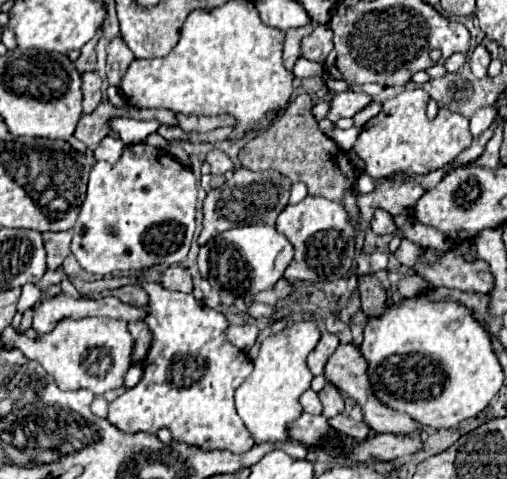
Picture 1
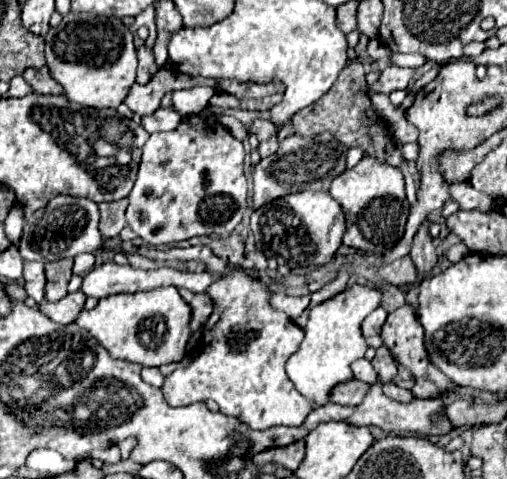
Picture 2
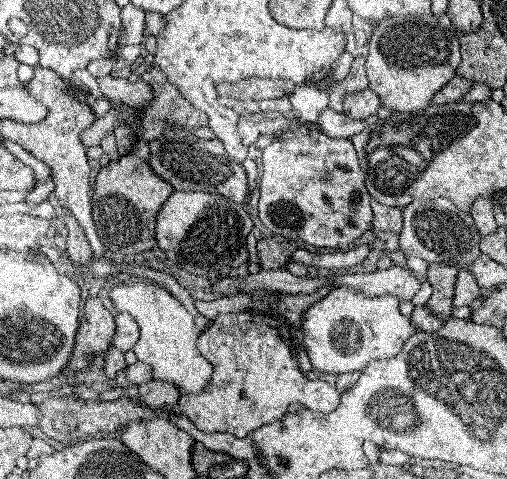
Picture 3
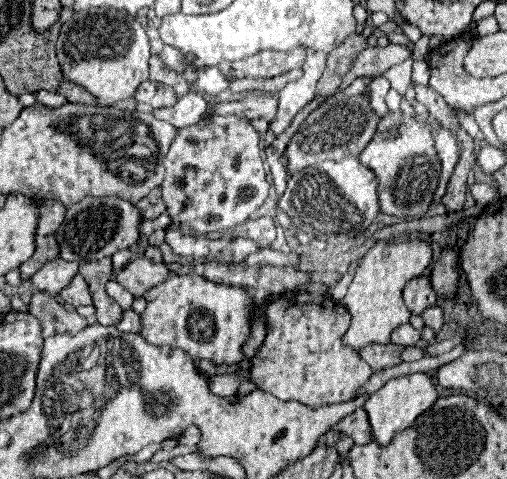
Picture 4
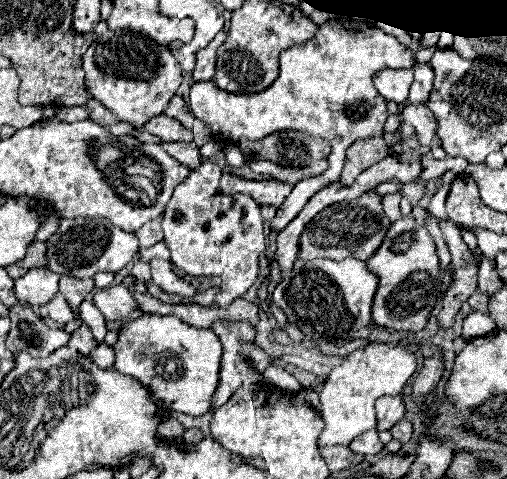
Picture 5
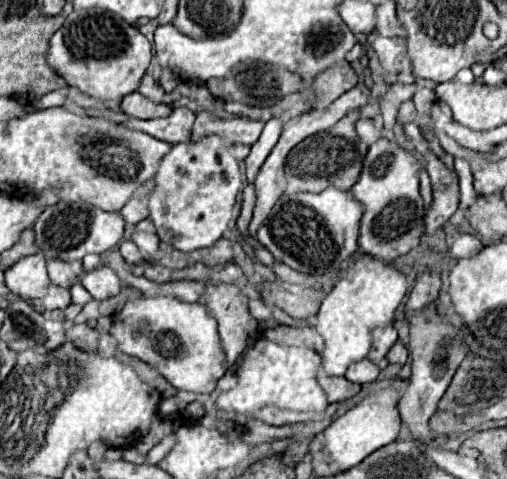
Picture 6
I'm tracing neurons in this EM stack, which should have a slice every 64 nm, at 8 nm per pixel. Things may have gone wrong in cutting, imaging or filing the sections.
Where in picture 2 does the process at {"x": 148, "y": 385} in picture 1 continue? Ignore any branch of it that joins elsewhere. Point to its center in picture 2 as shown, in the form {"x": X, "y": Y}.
{"x": 245, "y": 343}

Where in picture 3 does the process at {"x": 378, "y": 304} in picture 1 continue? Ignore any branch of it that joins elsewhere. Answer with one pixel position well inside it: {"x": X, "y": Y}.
{"x": 79, "y": 252}

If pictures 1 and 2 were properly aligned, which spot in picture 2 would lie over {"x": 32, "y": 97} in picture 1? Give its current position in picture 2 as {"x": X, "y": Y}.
{"x": 84, "y": 66}

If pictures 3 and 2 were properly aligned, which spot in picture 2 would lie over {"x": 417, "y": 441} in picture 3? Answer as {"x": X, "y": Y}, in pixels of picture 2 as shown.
{"x": 83, "y": 436}

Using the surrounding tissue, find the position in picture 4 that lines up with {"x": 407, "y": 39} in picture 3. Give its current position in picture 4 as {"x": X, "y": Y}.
{"x": 103, "y": 34}

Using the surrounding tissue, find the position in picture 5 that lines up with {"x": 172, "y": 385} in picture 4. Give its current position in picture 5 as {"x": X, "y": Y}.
{"x": 126, "y": 415}

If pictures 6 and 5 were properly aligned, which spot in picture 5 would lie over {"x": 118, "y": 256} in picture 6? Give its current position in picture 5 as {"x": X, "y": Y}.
{"x": 130, "y": 276}

